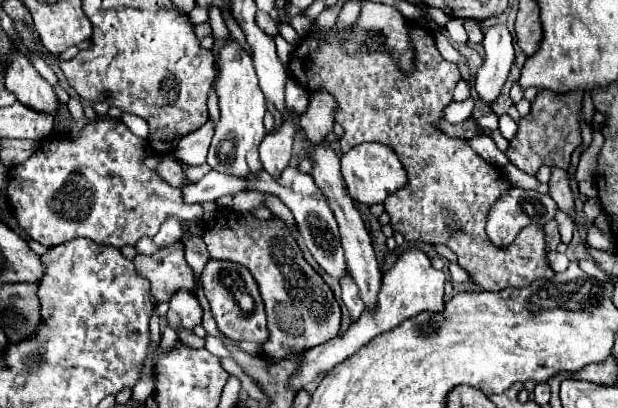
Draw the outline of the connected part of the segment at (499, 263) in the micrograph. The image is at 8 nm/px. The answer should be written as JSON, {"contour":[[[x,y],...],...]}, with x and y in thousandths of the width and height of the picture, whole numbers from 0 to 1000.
{"contour":[[[662,59],[675,152],[675,172],[665,186],[642,167],[623,118],[597,127],[584,113],[591,98],[584,78],[568,83],[568,74],[558,74],[555,98],[542,98],[539,83],[536,74],[526,93],[513,93],[513,83],[490,93],[474,127],[468,172],[474,196],[497,225],[529,221],[545,240],[549,270],[542,294],[558,314],[549,343],[552,373],[584,348],[613,348],[636,363],[646,382],[662,446],[620,495],[636,569],[646,569],[659,593],[684,588],[727,603],[743,652],[759,667],[759,686],[788,716],[850,706],[862,686],[895,681],[898,667],[885,637],[888,613],[875,554],[859,549],[846,559],[820,608],[798,603],[785,574],[794,500],[827,451],[807,412],[788,402],[752,343],[727,338],[701,309],[704,294],[714,294],[717,265],[733,245],[733,216],[746,181],[733,152],[717,147],[697,78]]]}

